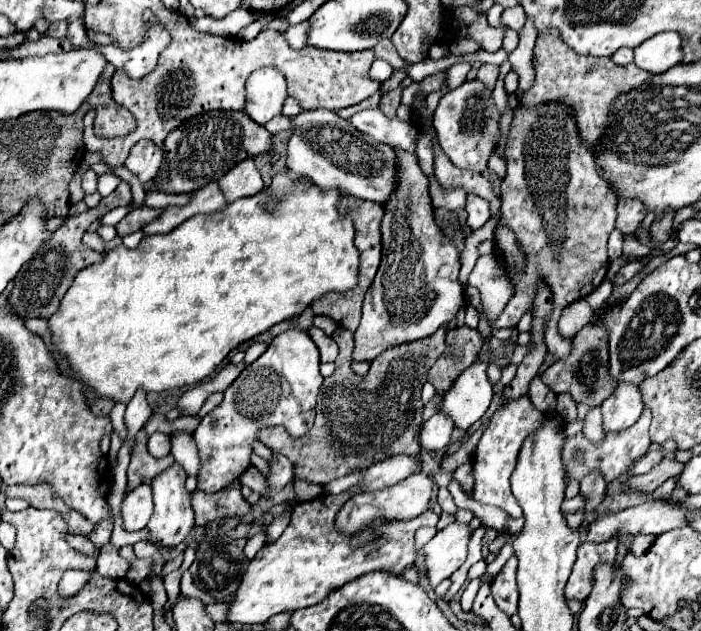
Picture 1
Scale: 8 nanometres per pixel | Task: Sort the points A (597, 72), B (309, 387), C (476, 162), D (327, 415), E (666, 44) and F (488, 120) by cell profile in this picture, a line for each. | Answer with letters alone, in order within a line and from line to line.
A
B
C F
D
E

